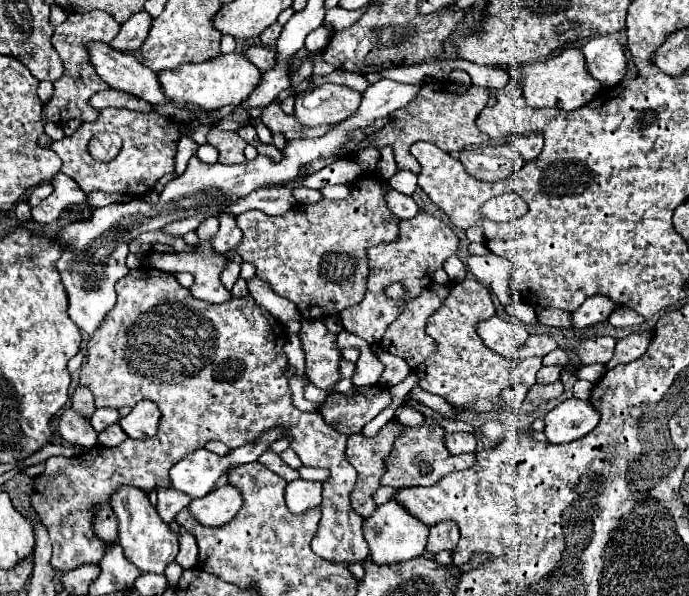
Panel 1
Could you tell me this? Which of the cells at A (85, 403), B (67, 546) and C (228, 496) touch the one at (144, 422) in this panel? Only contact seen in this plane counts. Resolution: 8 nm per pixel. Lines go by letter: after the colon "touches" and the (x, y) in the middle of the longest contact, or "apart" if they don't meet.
A: apart
B: touches (158, 421)
C: apart

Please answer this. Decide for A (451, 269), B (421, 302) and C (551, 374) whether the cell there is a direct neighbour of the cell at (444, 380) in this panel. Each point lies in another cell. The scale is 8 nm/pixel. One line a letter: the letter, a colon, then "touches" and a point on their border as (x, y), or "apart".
A: touches (460, 280)
B: touches (430, 335)
C: touches (536, 373)

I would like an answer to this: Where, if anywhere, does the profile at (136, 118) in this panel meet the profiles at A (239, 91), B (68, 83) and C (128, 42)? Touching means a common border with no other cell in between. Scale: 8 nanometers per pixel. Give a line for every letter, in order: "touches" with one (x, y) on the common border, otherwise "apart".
A: touches (165, 116)
B: touches (93, 121)
C: apart

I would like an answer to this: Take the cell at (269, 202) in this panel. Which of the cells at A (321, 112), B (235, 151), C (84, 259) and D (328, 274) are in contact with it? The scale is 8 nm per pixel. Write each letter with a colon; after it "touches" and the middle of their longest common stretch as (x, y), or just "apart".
A: apart
B: apart
C: touches (253, 192)
D: touches (265, 212)

